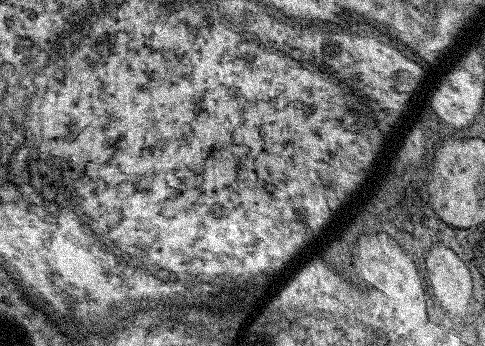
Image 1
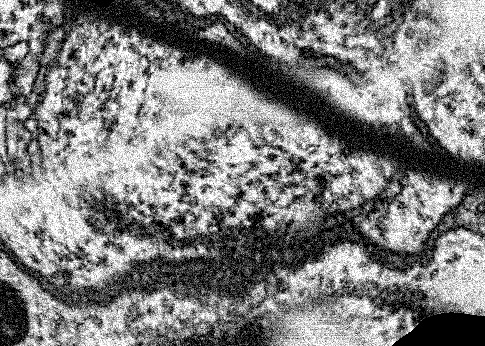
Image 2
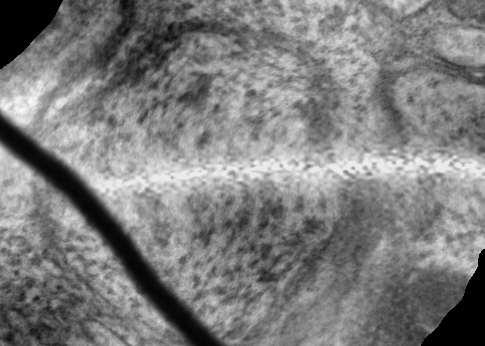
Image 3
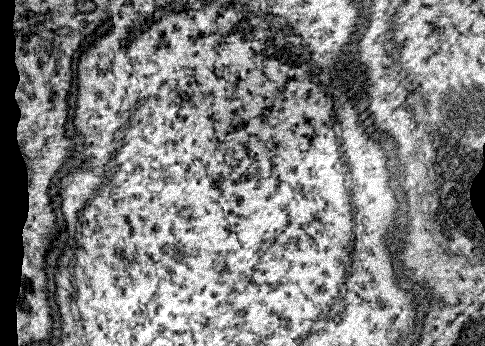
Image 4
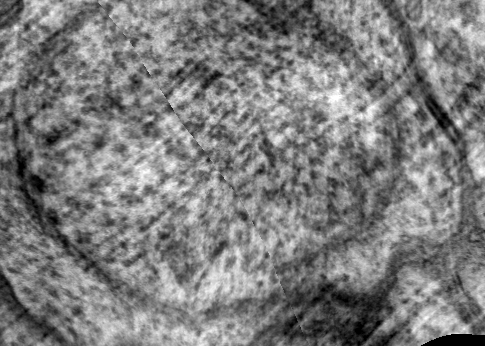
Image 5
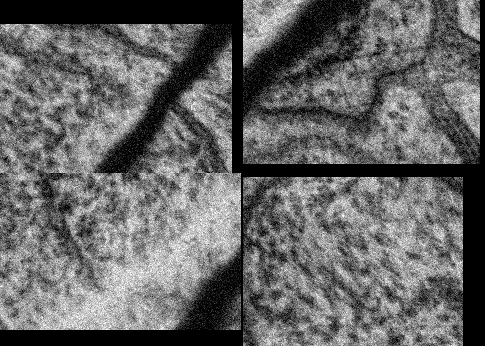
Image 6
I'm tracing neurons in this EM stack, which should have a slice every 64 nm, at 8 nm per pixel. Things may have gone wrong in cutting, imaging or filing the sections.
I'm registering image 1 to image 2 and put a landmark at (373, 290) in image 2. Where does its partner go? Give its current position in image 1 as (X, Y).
(344, 324)

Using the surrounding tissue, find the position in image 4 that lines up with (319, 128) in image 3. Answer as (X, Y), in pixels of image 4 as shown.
(289, 54)

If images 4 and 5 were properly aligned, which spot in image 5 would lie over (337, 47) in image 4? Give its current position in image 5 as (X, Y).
(329, 270)

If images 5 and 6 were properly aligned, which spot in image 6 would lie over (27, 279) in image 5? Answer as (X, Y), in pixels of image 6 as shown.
(13, 286)

